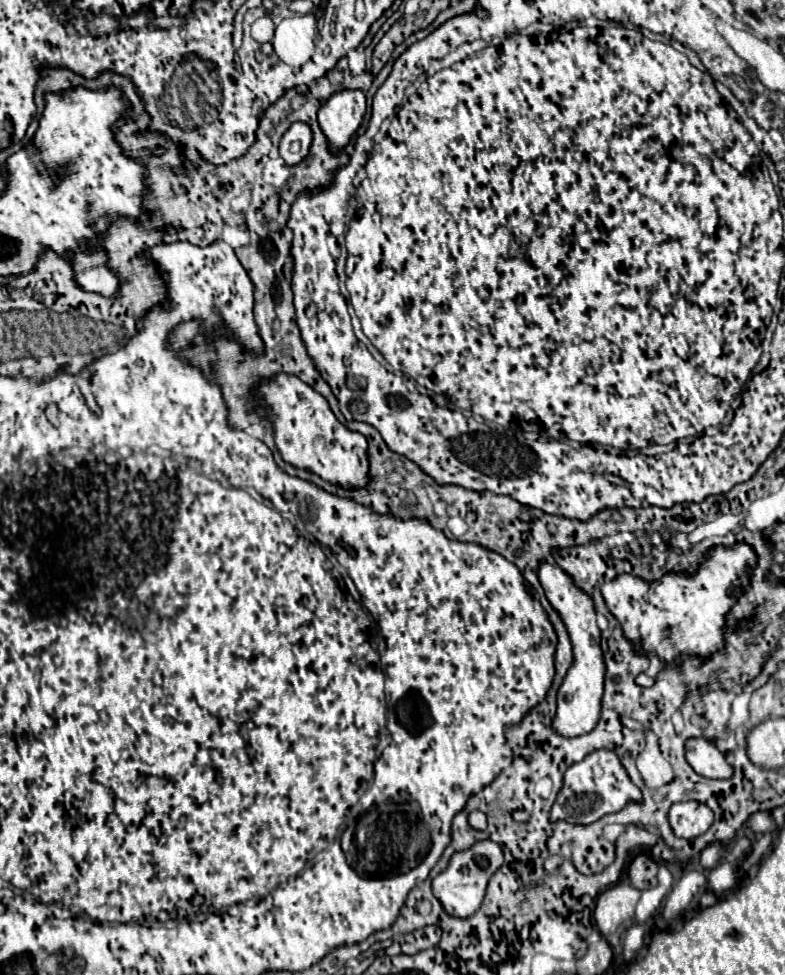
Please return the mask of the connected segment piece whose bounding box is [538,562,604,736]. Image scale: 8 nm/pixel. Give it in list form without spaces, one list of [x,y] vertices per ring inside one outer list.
[[[544,562],[544,566],[540,566],[538,570],[538,578],[548,602],[564,620],[574,646],[574,664],[558,690],[558,712],[554,718],[554,730],[564,736],[582,736],[596,726],[600,718],[600,698],[604,692],[604,660],[600,650],[600,630],[596,626],[594,604],[586,594],[580,594],[580,590],[572,586],[572,578],[568,578],[568,574],[564,574],[554,564]]]

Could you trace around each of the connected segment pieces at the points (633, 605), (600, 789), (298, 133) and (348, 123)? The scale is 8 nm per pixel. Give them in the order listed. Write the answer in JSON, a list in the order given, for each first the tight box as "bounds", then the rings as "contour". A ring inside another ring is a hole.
[{"bounds":[602,542,754,662],"contour":[[[736,542],[728,548],[712,548],[708,552],[708,560],[692,578],[666,574],[658,582],[646,582],[632,574],[622,574],[620,578],[602,586],[602,596],[608,610],[620,622],[624,636],[640,642],[642,652],[658,656],[664,662],[672,662],[680,654],[708,656],[724,644],[722,628],[725,616],[736,600],[736,596],[730,593],[732,586],[746,584],[754,564],[754,550],[748,544]]]},{"bounds":[550,748,640,824],"contour":[[[600,748],[564,772],[564,784],[552,806],[550,818],[570,824],[592,824],[604,814],[622,810],[628,800],[640,800],[640,790],[628,778],[620,758],[612,750]]]},{"bounds":[280,122,312,166],"contour":[[[294,122],[280,140],[280,156],[288,166],[302,162],[312,146],[312,128],[306,122]]]},{"bounds":[318,90,366,152],"contour":[[[340,90],[328,98],[318,110],[318,122],[332,142],[332,152],[344,148],[350,136],[362,124],[366,112],[366,96],[362,90]]]}]

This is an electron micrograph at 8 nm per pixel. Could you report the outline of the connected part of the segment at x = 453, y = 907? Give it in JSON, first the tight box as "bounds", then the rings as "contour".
{"bounds":[432,840,504,918],"contour":[[[480,840],[472,844],[468,850],[454,852],[454,856],[448,862],[448,868],[432,880],[432,892],[442,902],[448,914],[458,918],[468,918],[480,908],[486,892],[486,884],[498,872],[502,862],[504,862],[502,848],[492,840]]]}

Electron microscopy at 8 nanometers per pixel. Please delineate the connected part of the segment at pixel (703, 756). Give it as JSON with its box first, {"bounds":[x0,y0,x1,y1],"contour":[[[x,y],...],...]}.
{"bounds":[686,738,732,778],"contour":[[[690,738],[686,742],[686,760],[700,776],[706,778],[732,776],[732,766],[726,762],[726,756],[706,738]]]}

